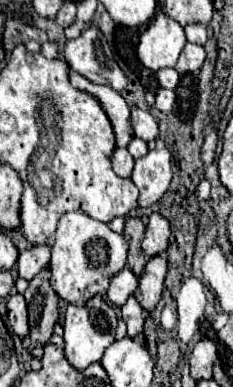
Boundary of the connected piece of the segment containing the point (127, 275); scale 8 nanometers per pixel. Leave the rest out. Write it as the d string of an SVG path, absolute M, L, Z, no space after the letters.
M123 268L111 282L109 290L107 290L107 298L115 304L115 306L123 306L127 302L127 298L137 290L139 286L139 278L129 270Z

